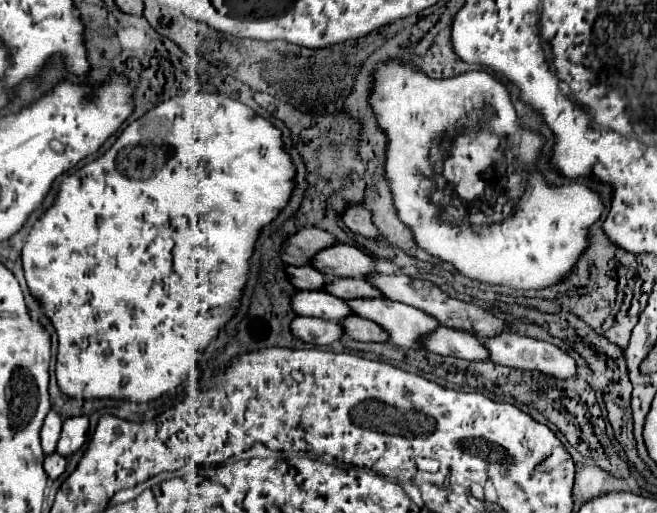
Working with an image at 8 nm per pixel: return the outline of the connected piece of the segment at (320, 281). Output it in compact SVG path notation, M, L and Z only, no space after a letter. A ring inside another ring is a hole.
M288 266L288 274L298 290L324 290L328 284L326 276L312 266Z

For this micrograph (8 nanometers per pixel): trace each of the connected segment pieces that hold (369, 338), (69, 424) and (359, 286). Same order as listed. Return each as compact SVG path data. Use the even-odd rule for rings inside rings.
M350 316L348 320L342 322L342 326L346 326L346 334L350 334L354 340L360 340L360 342L388 342L390 340L390 334L382 330L382 326L362 316Z
M86 416L68 418L62 426L62 434L60 434L56 452L64 458L72 456L74 452L78 452L84 446L86 434L88 434L88 418Z
M338 278L338 280L332 280L330 286L326 288L326 292L338 296L338 298L344 298L344 300L356 300L356 298L382 298L382 292L372 286L368 280L364 278Z

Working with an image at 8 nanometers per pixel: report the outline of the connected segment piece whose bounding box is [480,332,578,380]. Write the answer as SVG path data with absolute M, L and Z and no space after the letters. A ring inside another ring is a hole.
M504 332L496 338L480 338L486 348L490 350L490 356L492 356L492 362L498 362L498 364L504 364L504 366L510 366L510 368L518 368L518 370L536 370L536 372L542 372L546 376L552 376L556 380L568 380L568 378L576 378L578 376L578 364L576 360L564 352L562 348L550 344L550 342L542 342L542 340L534 340L530 336L520 336L520 334L512 334L512 332Z

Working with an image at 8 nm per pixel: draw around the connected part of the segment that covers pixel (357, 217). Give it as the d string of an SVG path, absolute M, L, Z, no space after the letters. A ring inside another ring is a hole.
M350 206L344 216L342 216L344 224L352 230L352 232L358 232L362 236L378 236L378 230L376 226L372 224L372 218L370 218L370 212L364 208L364 206Z

